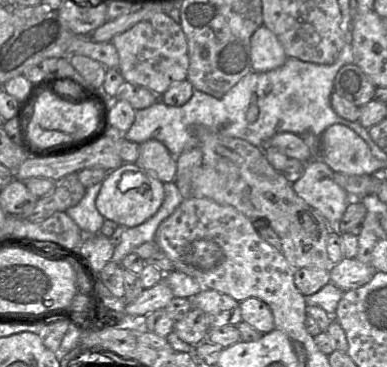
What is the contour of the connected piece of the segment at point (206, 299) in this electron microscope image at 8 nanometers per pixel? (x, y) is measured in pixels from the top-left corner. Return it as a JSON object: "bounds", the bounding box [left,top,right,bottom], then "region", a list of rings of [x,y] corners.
{"bounds":[187,289,242,329],"region":[[[203,289],[200,293],[187,297],[192,308],[198,307],[210,318],[210,329],[224,325],[237,325],[242,320],[240,302],[227,294],[213,289]]]}

